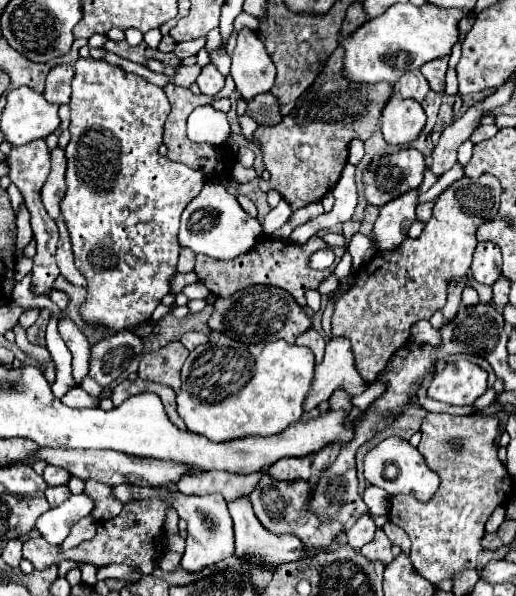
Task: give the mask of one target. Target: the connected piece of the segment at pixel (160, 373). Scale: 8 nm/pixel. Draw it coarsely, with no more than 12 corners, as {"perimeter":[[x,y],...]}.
{"perimeter":[[174,341],[144,353],[138,377],[180,389],[180,369],[188,357]]}

